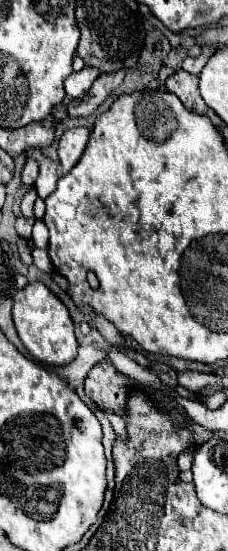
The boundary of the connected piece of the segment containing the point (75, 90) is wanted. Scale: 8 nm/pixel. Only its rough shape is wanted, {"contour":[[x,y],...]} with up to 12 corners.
{"contour":[[84,66],[64,82],[70,98],[82,98],[100,70]]}

